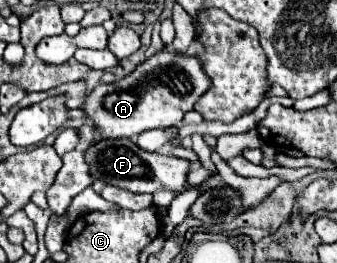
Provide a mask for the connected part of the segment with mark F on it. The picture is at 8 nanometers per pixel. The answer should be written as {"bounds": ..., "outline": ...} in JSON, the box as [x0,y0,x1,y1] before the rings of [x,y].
{"bounds":[85,138,189,192],"outline":[[[129,138],[117,140],[99,140],[85,150],[85,162],[89,164],[89,172],[93,180],[103,180],[105,184],[129,190],[129,192],[157,192],[157,190],[183,190],[185,174],[189,162],[183,158],[175,158],[171,154],[147,152],[139,148]]]}

